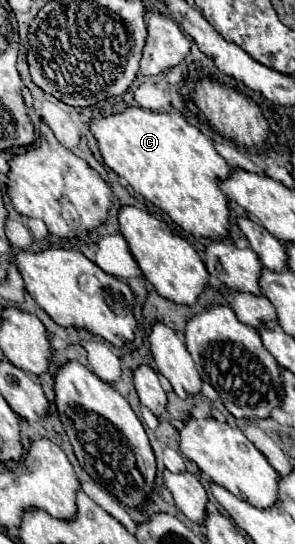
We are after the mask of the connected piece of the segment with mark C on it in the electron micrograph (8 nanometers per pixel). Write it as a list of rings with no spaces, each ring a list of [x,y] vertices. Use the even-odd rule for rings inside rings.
[[[127,107],[119,113],[99,115],[89,119],[89,129],[97,139],[103,163],[113,169],[119,177],[135,189],[135,193],[149,199],[153,205],[163,209],[179,227],[193,233],[195,237],[223,237],[229,229],[227,197],[219,191],[217,179],[229,175],[231,167],[213,149],[213,143],[193,125],[185,121],[181,113],[157,113],[143,107]]]

